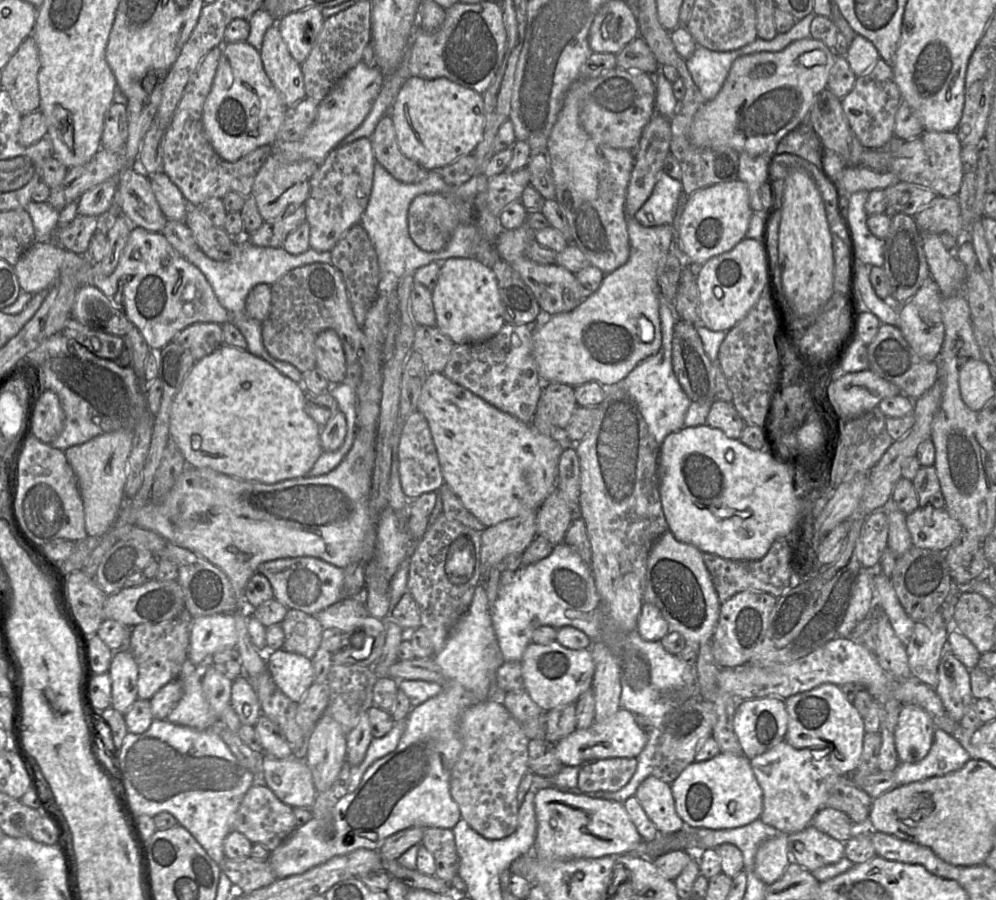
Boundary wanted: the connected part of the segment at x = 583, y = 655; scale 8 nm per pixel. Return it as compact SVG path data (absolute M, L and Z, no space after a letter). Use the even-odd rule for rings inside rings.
M556 640L549 644L529 643L521 659L524 689L544 711L560 705L575 703L580 695L591 688L595 664L589 648L572 650Z

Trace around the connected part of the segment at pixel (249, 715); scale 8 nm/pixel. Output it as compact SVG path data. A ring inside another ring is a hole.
M244 673L232 681L230 705L241 724L255 726L261 715L260 703Z

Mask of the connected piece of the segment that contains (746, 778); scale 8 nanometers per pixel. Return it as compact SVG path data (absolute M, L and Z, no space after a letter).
M720 752L714 758L691 763L671 784L677 815L689 828L734 829L760 818L763 792L744 754Z

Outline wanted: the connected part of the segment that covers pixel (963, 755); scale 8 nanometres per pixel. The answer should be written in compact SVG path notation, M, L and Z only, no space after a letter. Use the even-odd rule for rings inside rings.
M936 729L928 754L917 763L900 763L895 769L895 786L943 776L961 769L970 755L951 735Z

